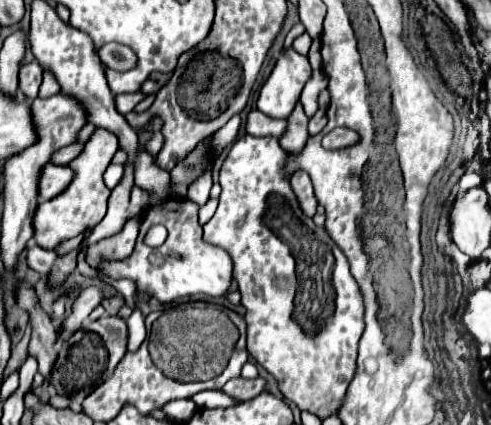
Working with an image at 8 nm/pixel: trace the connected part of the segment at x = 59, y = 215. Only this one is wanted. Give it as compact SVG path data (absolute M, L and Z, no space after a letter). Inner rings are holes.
M98 128L90 140L86 142L82 154L72 160L68 166L76 172L72 184L62 192L58 194L56 198L48 200L48 202L42 202L36 210L36 216L34 216L34 240L38 246L46 248L46 250L54 250L58 248L64 240L70 240L74 236L86 236L88 232L94 230L94 226L104 218L106 214L106 200L110 196L110 190L108 186L104 184L104 172L108 168L108 164L112 162L112 156L116 154L118 150L118 138L104 130L104 128Z

